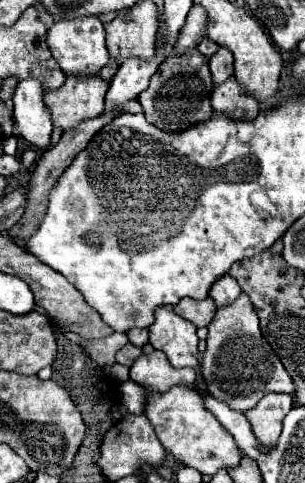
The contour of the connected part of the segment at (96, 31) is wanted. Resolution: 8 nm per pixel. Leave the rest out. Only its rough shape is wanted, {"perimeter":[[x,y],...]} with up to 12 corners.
{"perimeter":[[97,16],[59,20],[47,46],[65,74],[93,76],[107,64]]}

